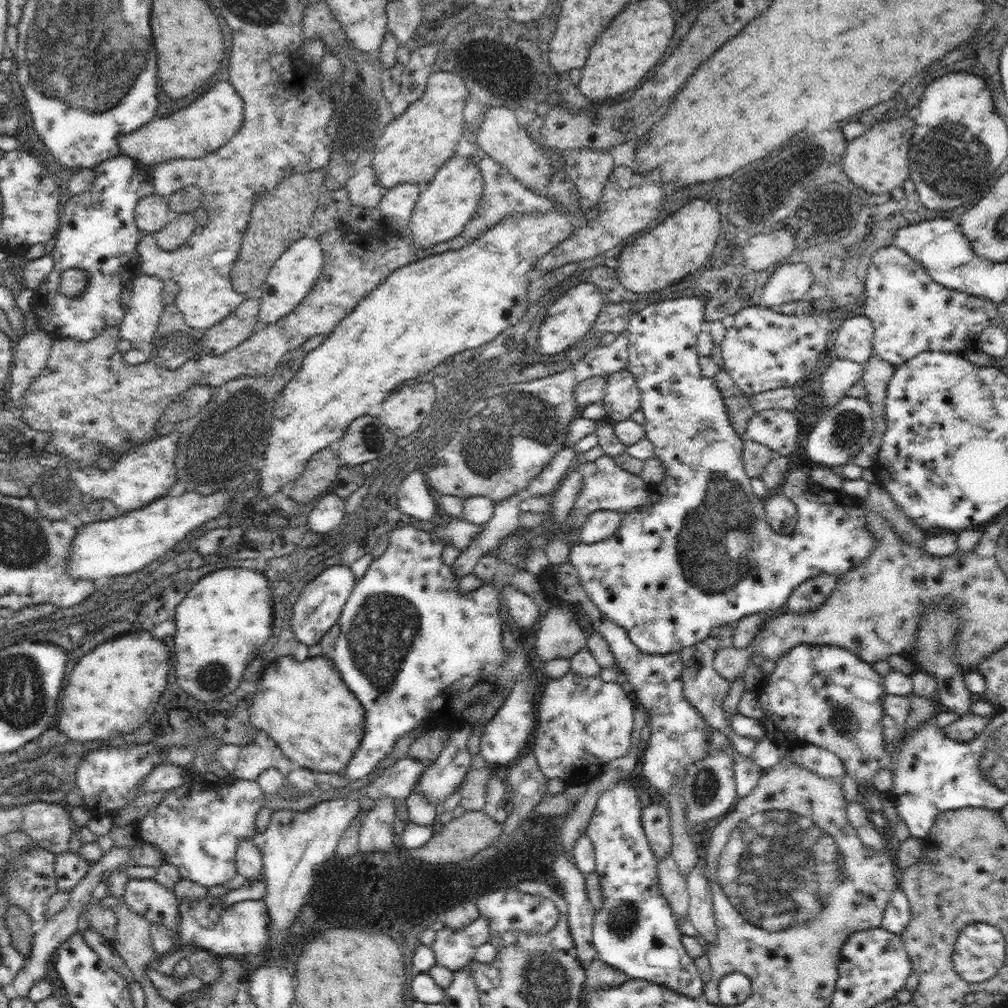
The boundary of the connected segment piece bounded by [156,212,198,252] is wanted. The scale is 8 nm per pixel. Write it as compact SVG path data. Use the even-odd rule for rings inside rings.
M190 212L180 213L176 220L168 222L164 228L156 233L158 245L161 250L174 252L174 250L178 250L180 245L187 242L197 228L196 219Z

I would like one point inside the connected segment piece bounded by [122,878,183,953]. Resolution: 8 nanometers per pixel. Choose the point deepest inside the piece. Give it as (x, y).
(159, 905)

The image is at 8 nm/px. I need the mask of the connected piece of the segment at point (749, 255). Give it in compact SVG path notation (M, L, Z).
M786 230L772 234L758 234L742 247L744 264L748 270L765 270L770 265L784 261L794 250L794 236Z

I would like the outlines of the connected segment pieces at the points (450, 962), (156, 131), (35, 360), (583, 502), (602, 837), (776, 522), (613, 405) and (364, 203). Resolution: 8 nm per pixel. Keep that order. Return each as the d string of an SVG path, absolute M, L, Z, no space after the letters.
M482 915L462 930L445 926L437 931L431 946L435 962L452 972L463 969L474 961L476 950L493 935L488 918Z
M218 82L204 96L200 96L186 108L170 114L157 116L137 131L118 139L122 153L145 165L157 165L177 158L200 158L213 153L238 132L244 120L245 102L230 82Z
M37 329L24 333L14 348L7 385L10 398L19 412L21 412L21 396L47 363L52 341L50 335Z
M603 454L596 460L587 461L582 466L581 473L583 486L576 497L567 520L570 527L578 523L582 524L587 519L587 516L597 510L608 509L622 514L635 508L641 508L641 506L650 505L652 502L650 499L650 484L645 483L639 475L632 474L616 465L610 455Z
M630 780L618 782L598 798L586 834L595 850L603 905L593 918L596 960L625 972L630 979L644 979L686 995L700 998L705 982L680 941L681 933L671 906L662 896L657 858L650 848L641 822L638 794Z
M784 494L766 497L765 519L779 535L792 534L798 522L797 506Z
M627 368L609 375L600 402L606 411L604 420L609 424L631 418L641 403L640 389L634 375Z
M372 164L356 171L347 180L346 188L350 194L352 206L355 207L375 208L380 204L382 196L388 192L382 187Z

